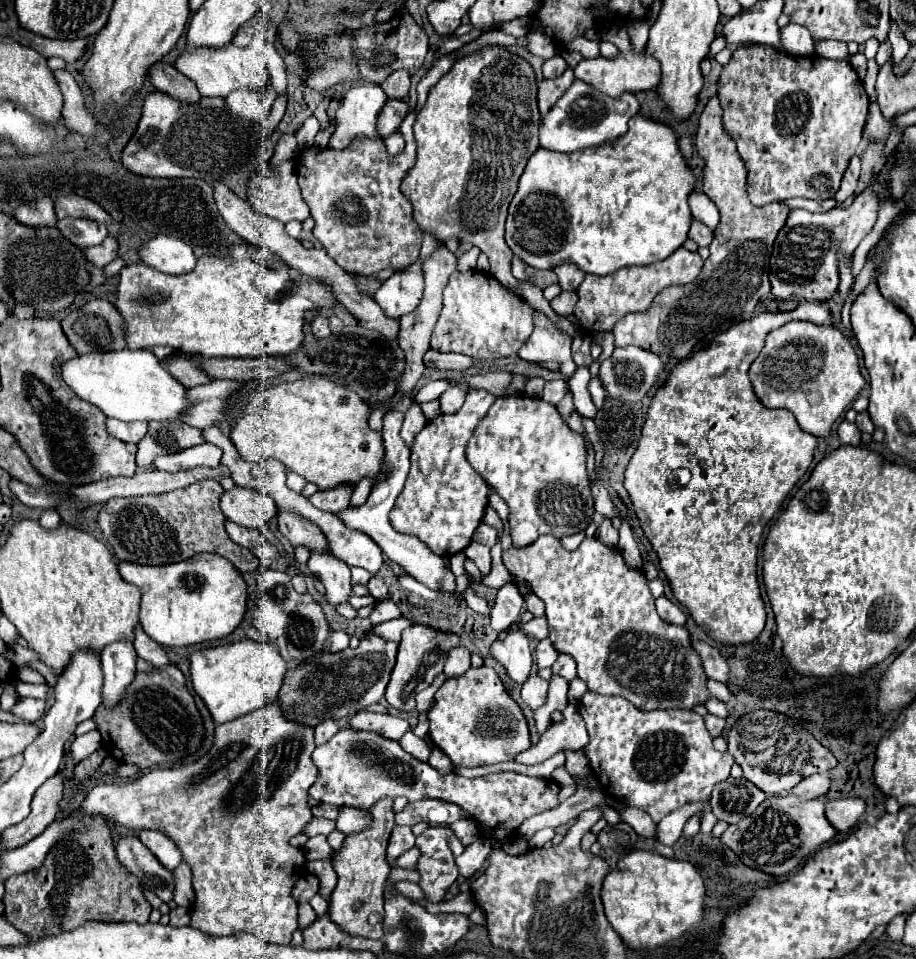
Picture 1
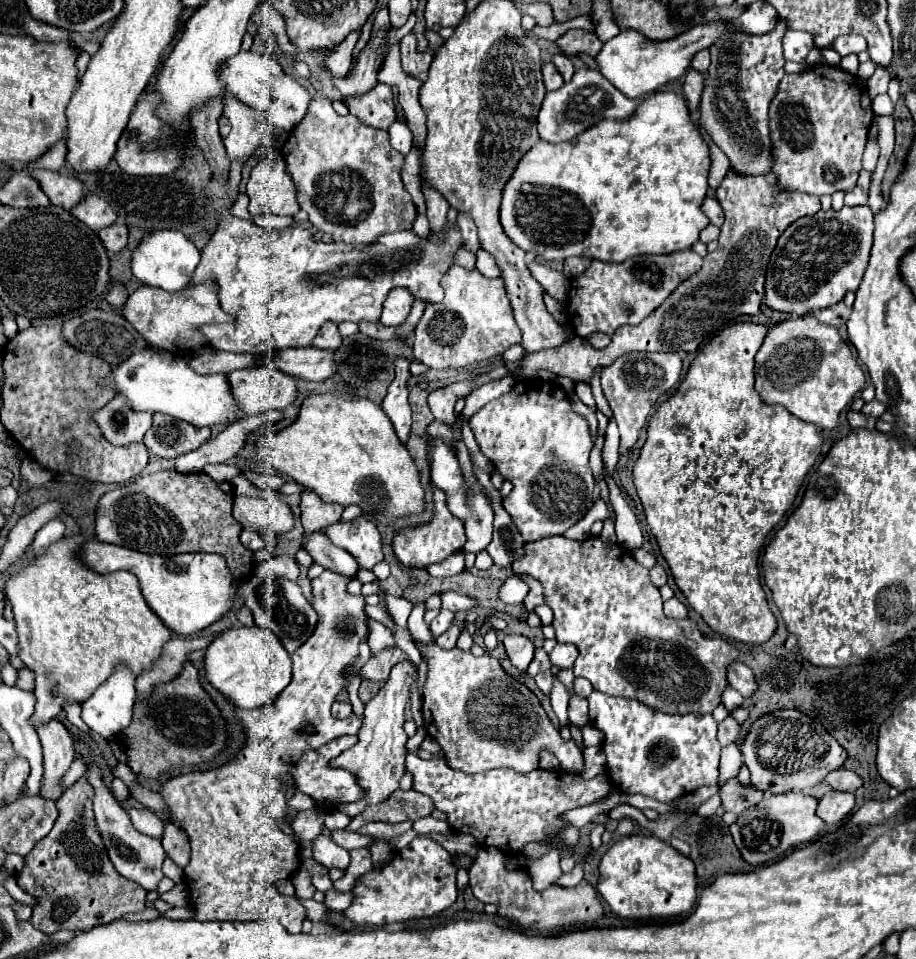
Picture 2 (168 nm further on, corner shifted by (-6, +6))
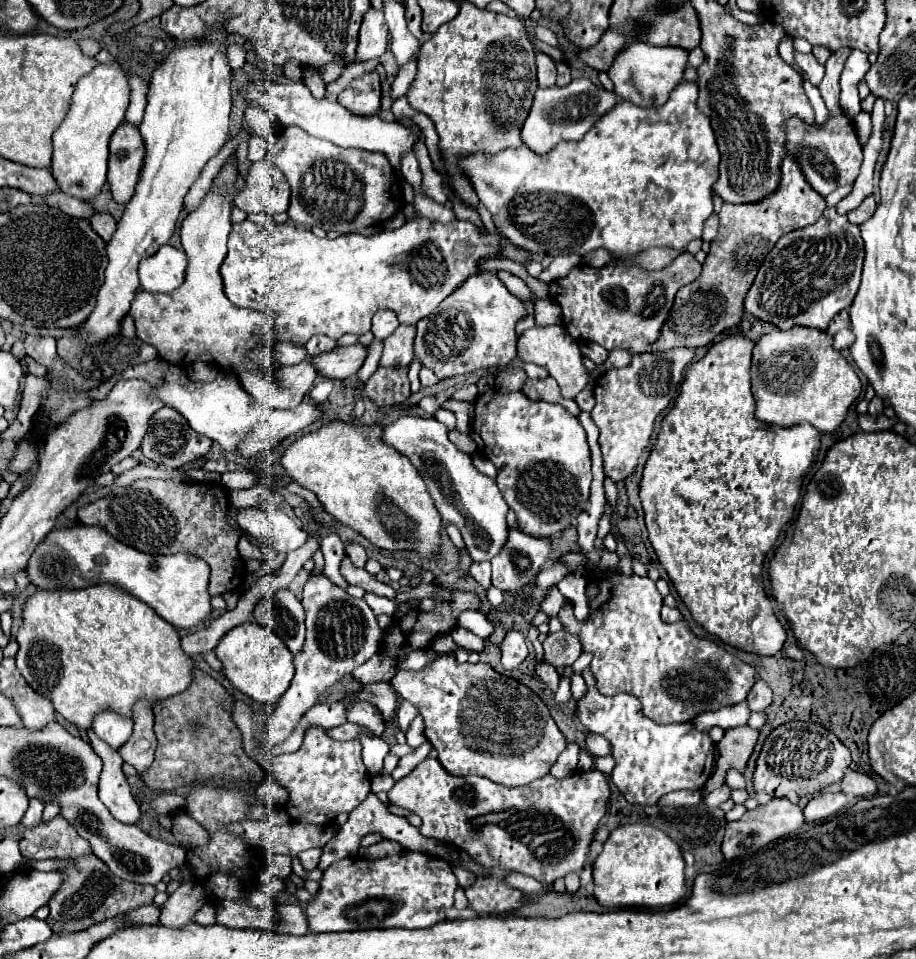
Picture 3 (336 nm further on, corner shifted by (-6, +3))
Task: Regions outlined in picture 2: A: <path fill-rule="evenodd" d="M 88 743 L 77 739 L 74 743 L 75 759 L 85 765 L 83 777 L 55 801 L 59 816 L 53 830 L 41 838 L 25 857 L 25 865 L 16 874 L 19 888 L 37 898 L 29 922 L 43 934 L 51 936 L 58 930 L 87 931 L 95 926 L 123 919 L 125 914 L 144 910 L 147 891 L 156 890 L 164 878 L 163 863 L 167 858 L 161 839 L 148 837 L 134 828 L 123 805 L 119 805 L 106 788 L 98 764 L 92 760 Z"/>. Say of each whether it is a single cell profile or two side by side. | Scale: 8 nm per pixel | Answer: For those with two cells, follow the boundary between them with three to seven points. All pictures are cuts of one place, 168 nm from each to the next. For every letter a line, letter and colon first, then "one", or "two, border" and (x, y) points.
A: two, border (82, 777), (92, 789), (95, 827), (111, 864), (122, 876), (139, 883), (147, 890)

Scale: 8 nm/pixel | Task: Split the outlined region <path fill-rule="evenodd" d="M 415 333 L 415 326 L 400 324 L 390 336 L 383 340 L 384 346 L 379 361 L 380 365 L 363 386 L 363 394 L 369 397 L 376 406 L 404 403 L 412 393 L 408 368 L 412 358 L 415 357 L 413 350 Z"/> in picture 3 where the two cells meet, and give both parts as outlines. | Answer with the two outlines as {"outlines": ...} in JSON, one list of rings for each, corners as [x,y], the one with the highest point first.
{"outlines":[[[[400,324],[390,336],[383,340],[383,351],[380,357],[380,367],[409,368],[412,358],[415,357],[413,342],[415,326]]],[[[379,366],[363,386],[363,394],[376,406],[404,403],[411,393],[408,368]]]]}

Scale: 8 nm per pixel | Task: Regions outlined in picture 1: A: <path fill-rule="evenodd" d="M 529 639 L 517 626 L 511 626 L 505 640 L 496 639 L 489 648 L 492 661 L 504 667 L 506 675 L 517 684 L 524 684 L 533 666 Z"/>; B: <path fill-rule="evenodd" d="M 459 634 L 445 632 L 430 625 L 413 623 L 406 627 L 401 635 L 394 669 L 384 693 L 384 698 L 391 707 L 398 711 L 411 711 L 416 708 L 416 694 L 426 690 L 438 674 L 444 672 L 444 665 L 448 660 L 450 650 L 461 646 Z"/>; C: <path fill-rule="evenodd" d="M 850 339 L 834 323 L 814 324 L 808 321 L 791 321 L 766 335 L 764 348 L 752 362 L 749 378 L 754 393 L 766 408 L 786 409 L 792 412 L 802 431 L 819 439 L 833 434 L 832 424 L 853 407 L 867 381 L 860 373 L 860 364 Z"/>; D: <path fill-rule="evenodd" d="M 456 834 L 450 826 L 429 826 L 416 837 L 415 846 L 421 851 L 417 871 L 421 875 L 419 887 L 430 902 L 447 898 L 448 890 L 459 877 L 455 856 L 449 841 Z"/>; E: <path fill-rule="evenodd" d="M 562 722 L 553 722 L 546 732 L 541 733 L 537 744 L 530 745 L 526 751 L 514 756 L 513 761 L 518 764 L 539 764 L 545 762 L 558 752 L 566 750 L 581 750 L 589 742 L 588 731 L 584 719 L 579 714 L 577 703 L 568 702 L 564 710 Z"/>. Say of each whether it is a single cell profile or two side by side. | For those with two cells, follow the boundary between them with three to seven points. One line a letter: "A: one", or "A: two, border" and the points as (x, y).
A: one
B: one
C: one
D: one
E: one

